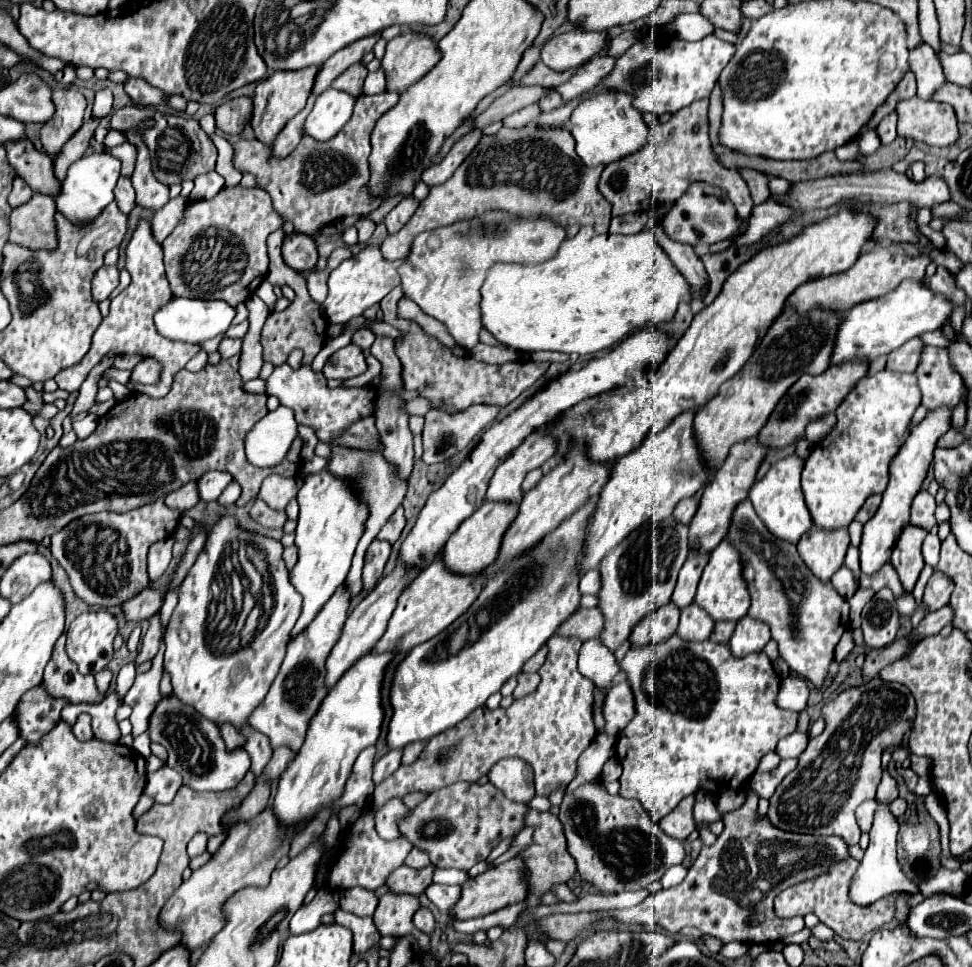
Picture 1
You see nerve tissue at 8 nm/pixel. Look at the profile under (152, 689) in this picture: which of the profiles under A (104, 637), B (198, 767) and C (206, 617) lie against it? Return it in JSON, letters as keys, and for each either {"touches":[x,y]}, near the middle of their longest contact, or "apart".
{"A":"apart","B":{"touches":[152,712]},"C":{"touches":[162,660]}}

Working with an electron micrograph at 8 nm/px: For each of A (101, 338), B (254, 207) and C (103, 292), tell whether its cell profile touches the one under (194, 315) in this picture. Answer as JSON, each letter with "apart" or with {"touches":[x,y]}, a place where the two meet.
{"A":{"touches":[163,335]},"B":{"touches":[206,299]},"C":"apart"}

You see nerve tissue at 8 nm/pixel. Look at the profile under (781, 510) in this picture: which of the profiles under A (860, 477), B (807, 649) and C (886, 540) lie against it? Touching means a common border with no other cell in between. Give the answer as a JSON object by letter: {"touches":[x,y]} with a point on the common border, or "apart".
{"A":{"touches":[804,496]},"B":{"touches":[766,526]},"C":"apart"}

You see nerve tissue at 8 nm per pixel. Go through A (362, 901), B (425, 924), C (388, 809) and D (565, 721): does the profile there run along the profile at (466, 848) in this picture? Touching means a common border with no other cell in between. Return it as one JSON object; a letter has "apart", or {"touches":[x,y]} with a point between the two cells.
{"A":"apart","B":"apart","C":{"touches":[397,823]},"D":{"touches":[452,783]}}

